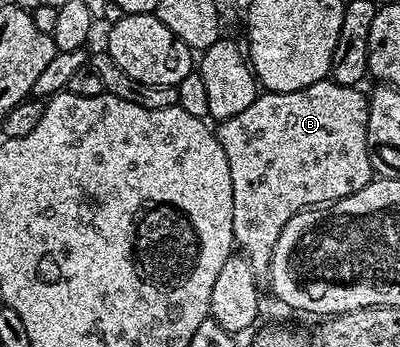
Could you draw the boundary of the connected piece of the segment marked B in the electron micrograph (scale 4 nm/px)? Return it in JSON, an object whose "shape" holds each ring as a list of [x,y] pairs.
{"shape":[[[329,78],[320,80],[316,85],[308,85],[308,89],[300,89],[296,93],[262,93],[244,113],[236,113],[236,117],[228,117],[217,124],[216,134],[224,149],[224,157],[228,157],[228,169],[232,169],[232,233],[237,250],[250,262],[250,267],[256,273],[269,272],[272,261],[272,249],[276,249],[276,237],[280,237],[280,229],[296,217],[305,207],[320,207],[323,203],[331,203],[340,197],[348,197],[375,178],[376,171],[370,164],[372,148],[368,141],[368,109],[370,100],[365,94],[361,95],[358,87],[342,87]]]}

